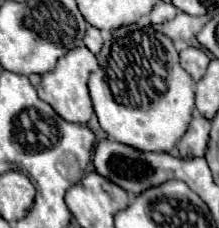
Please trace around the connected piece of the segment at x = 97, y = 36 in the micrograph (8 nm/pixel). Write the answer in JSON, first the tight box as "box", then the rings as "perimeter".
{"box":[85,27,103,53],"perimeter":[[[89,27],[89,31],[85,33],[85,45],[91,53],[99,53],[101,45],[103,45],[103,39],[101,39],[101,31],[95,29],[95,27]]]}

